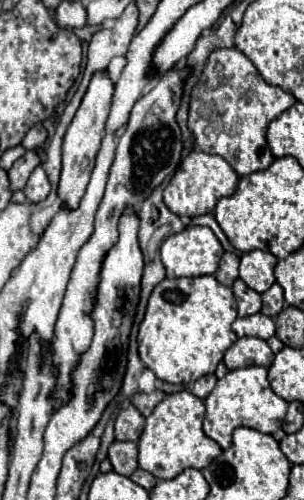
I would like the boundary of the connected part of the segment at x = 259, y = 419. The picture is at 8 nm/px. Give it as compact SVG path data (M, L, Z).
M256 365L228 371L222 379L218 379L212 393L204 399L204 405L204 433L222 449L232 445L232 431L238 427L250 427L260 433L274 433L282 427L288 409L288 403L272 391L268 383L268 369Z

